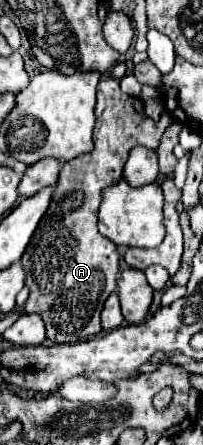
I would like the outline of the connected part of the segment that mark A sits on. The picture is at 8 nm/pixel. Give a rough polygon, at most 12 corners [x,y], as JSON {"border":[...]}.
{"border":[[100,80],[94,150],[62,166],[22,254],[56,344],[102,332],[120,252],[96,226],[128,152],[174,122]]}

